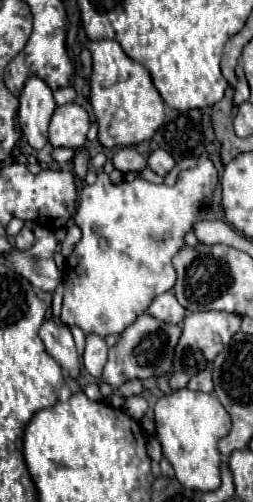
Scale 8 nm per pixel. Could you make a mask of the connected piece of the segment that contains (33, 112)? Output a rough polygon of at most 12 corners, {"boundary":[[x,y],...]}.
{"boundary":[[31,74],[19,96],[19,124],[35,150],[47,142],[53,90]]}

